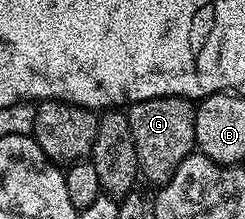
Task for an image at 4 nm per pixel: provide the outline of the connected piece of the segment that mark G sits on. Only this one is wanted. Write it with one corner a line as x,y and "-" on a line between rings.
177,95
154,97
141,103
131,104
126,114
130,121
130,133
134,133
134,145
140,162
140,174
146,180
163,185
174,177
174,169
182,165
186,156
193,154
196,147
194,121
196,108
193,100

